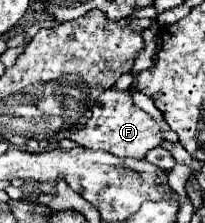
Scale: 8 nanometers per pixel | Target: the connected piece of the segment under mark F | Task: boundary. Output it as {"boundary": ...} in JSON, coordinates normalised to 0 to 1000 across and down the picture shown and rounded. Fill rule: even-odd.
{"boundary":[[[551,395],[493,413],[473,448],[444,475],[444,529],[424,556],[366,592],[337,592],[337,628],[356,628],[385,664],[444,664],[444,673],[512,673],[532,691],[561,691],[580,709],[659,709],[707,717],[717,682],[737,664],[785,655],[805,628],[795,583],[756,529],[707,511],[688,484],[659,475],[639,439],[639,404],[571,413]]]}

